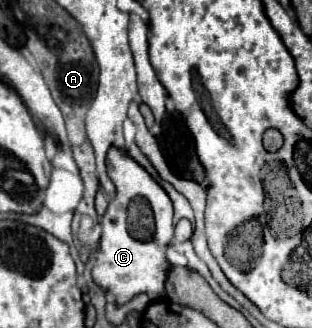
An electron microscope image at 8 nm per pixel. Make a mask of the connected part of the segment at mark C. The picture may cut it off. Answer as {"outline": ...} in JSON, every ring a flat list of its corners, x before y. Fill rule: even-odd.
{"outline":[[111,148,107,156,107,172,117,186,117,194,101,220,101,242,93,266,93,280,99,288,117,296,119,306,127,304,137,294,147,294,151,300,165,298,165,280,171,270,165,250,173,240,171,200,131,156,121,154,117,148],[145,208,151,208,153,226,141,222]]}

